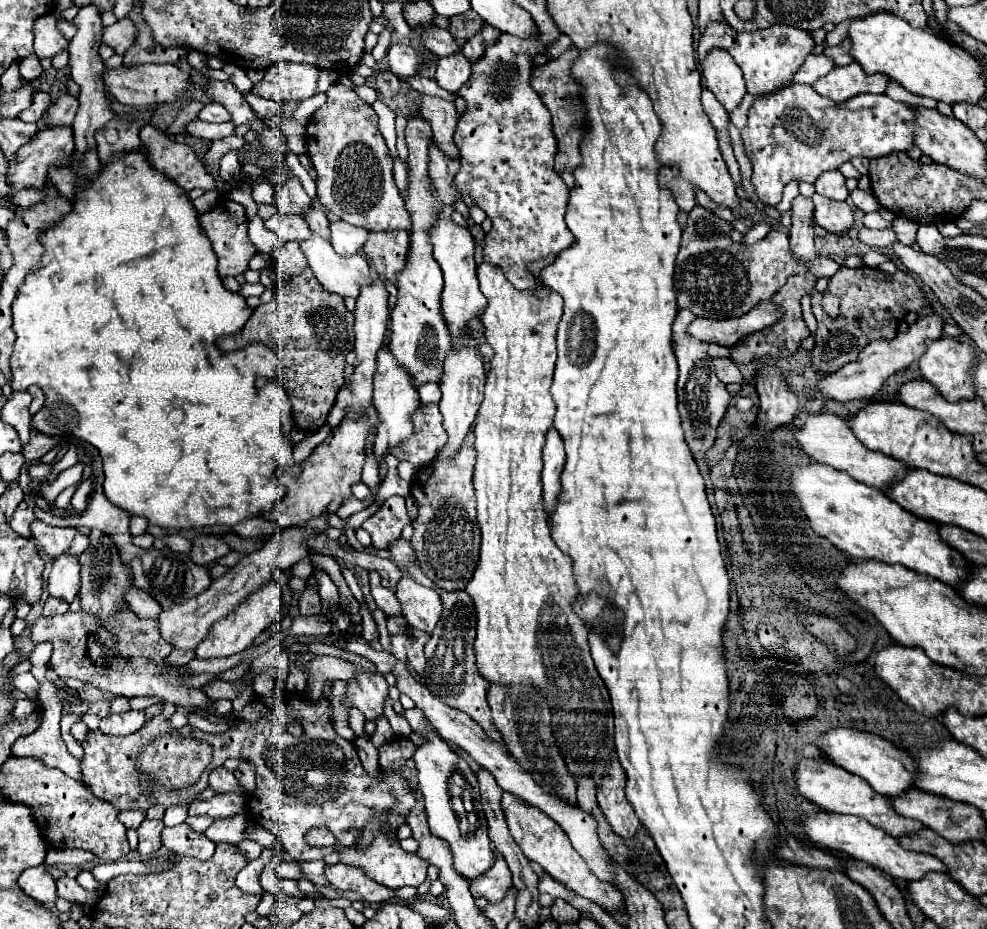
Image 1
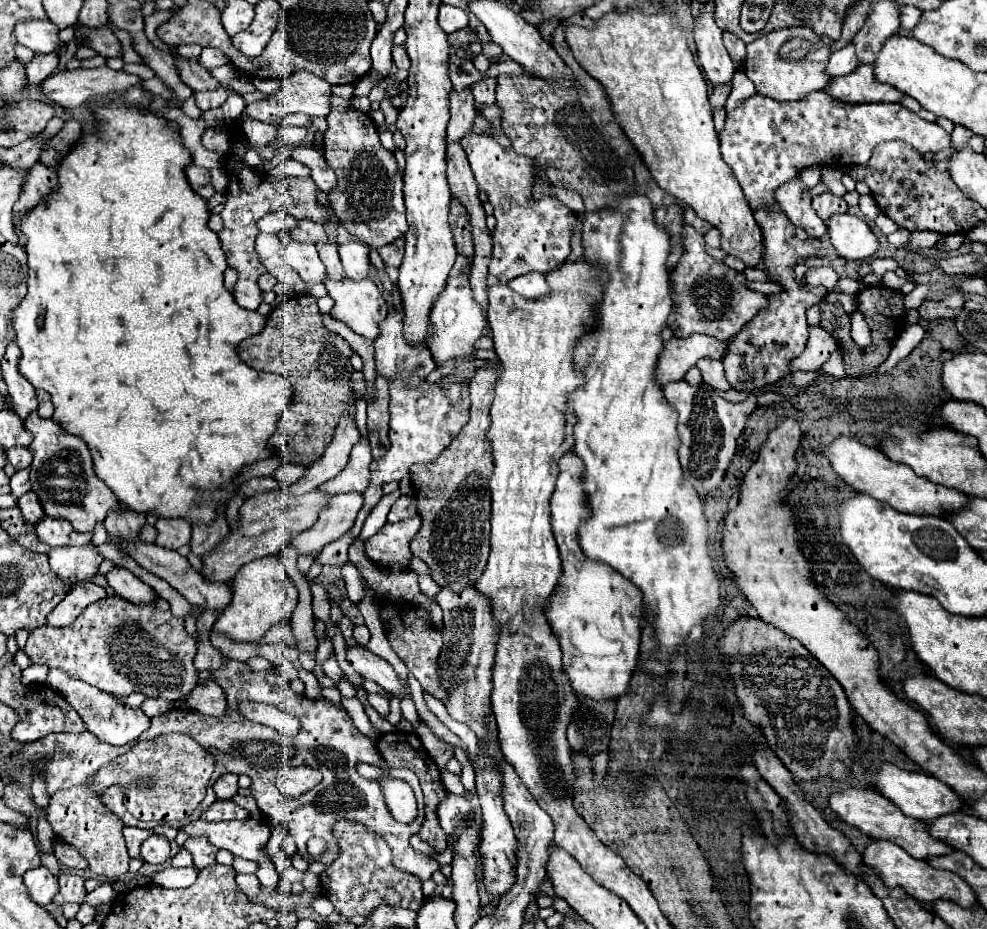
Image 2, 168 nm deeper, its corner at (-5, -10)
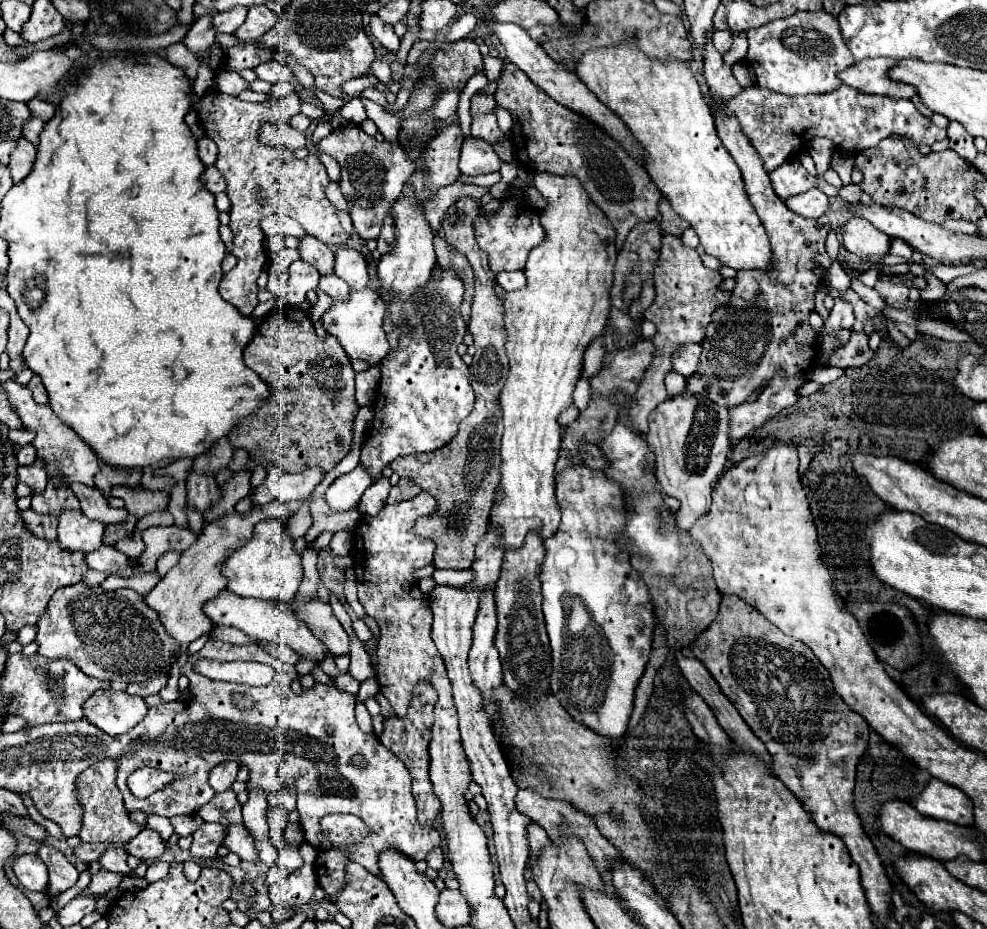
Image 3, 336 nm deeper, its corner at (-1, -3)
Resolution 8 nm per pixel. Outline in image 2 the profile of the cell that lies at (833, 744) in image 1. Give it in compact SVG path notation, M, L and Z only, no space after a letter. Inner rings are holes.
M882 764L880 770L876 772L876 790L892 800L906 816L922 820L922 822L932 822L938 816L954 814L962 808L962 798L944 782L936 780L930 774L920 774L920 772L906 772L900 770L894 764Z

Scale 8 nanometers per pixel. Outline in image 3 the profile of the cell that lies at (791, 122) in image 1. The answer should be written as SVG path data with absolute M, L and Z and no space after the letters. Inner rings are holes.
M752 85L742 89L736 97L722 105L724 115L734 115L740 123L742 133L750 139L752 147L764 161L764 169L770 173L788 161L794 153L804 151L816 137L830 139L836 149L846 153L860 153L868 147L880 143L888 135L902 135L912 139L916 145L940 141L946 137L946 129L936 127L928 117L924 117L912 101L892 99L886 95L866 95L858 93L848 85L822 95L796 95L788 97L774 93L770 89Z

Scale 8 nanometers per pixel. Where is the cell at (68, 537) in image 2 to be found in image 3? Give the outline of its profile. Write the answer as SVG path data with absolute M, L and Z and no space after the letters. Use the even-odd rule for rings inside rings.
M48 483L46 491L38 497L32 497L32 509L36 513L42 513L42 515L52 515L52 517L58 517L62 511L70 509L70 511L80 511L80 501L78 497L72 493L72 489L68 487L60 487L58 491L54 489L54 485Z

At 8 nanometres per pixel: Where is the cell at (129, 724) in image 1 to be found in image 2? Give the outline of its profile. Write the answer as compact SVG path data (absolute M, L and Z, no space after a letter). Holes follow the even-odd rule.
M54 668L48 672L48 680L46 680L56 692L60 692L70 704L74 704L76 712L80 714L80 718L84 720L86 728L100 738L106 744L114 744L114 746L122 746L128 742L134 742L140 738L140 734L144 730L148 730L150 726L150 718L142 712L142 708L128 708L124 702L116 700L114 696L108 696L106 692L82 682L82 680L74 680L70 676L66 676L62 670Z

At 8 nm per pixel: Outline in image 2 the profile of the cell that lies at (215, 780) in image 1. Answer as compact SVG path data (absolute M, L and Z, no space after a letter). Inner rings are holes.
M224 774L214 782L214 792L216 798L226 800L232 798L238 792L238 774Z

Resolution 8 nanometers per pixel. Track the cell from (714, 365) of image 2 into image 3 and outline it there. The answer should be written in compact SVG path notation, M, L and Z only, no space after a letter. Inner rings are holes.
M686 345L686 349L682 349L678 357L674 357L674 369L686 377L694 375L700 369L700 353L700 345Z

